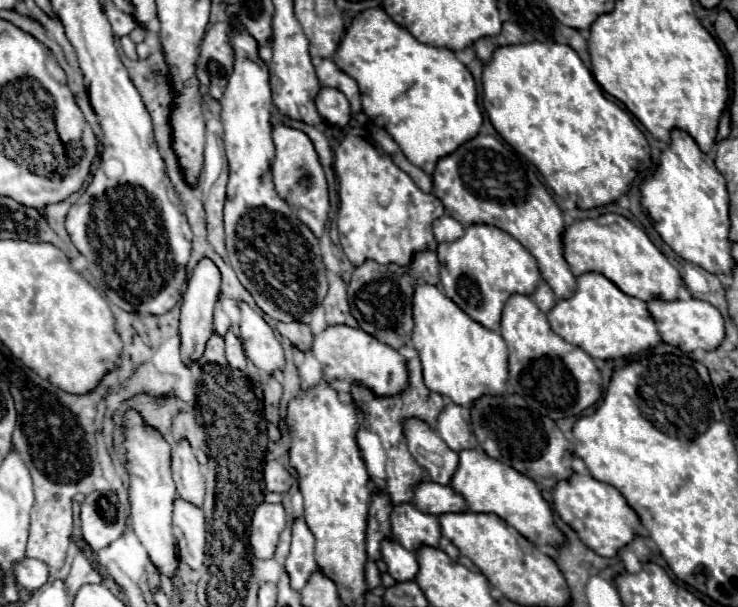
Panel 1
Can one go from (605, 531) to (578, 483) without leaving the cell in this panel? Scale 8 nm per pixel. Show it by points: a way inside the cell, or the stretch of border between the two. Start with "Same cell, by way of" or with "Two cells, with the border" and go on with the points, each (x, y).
Same cell, by way of (612, 524), (595, 509)

